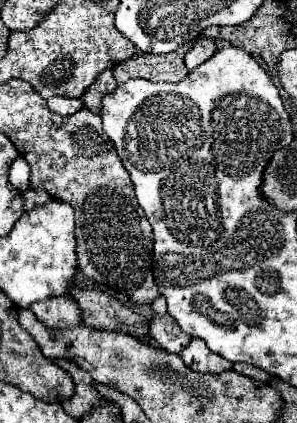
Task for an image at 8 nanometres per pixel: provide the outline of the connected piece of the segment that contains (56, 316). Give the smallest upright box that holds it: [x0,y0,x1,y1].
[29,297,81,329]

